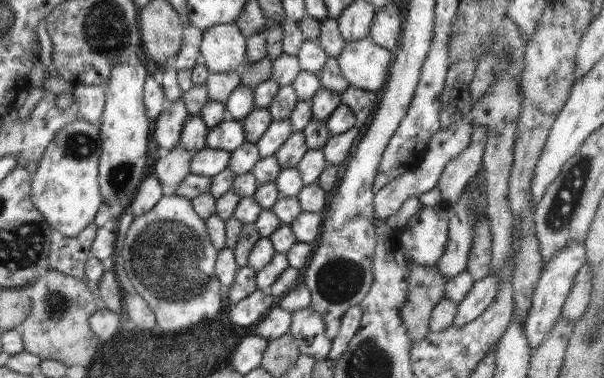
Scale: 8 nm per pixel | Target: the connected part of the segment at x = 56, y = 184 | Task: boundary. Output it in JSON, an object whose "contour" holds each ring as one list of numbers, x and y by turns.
{"contour":[[82,119,65,125,57,135,53,137,51,145,47,147,43,159,37,165,37,171,31,176,31,202,43,214,46,222,67,237,77,237,86,225,95,219,99,206,104,202,98,183,99,159,102,153,103,143,99,125,91,124]]}

